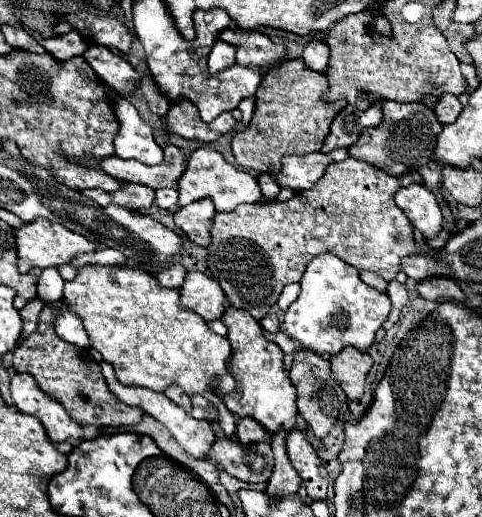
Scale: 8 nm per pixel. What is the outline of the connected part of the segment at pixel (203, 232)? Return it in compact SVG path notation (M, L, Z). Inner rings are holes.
M210 198L196 200L194 204L188 204L180 208L174 214L176 226L186 234L188 240L192 240L198 246L208 248L210 246L210 228L214 224L214 206Z

